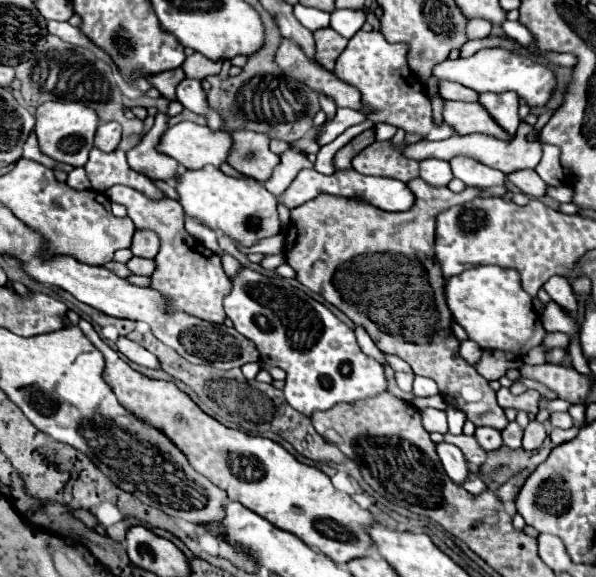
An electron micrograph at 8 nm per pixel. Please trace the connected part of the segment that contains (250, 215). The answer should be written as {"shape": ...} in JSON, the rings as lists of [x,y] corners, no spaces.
{"shape":[[[204,167],[198,171],[186,171],[178,175],[174,187],[180,195],[180,205],[186,215],[198,217],[210,229],[222,231],[240,245],[254,245],[260,239],[280,233],[280,221],[276,211],[276,197],[254,179],[228,177],[218,167]]]}

